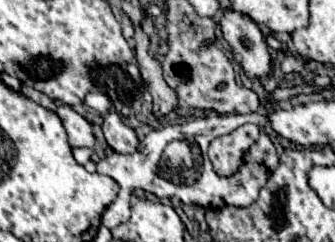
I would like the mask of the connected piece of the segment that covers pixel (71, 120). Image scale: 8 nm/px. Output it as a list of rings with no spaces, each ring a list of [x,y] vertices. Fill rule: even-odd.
[[[58,105],[56,113],[64,123],[70,147],[94,149],[96,139],[94,139],[94,133],[92,133],[92,125],[80,113],[76,113],[70,105]]]

